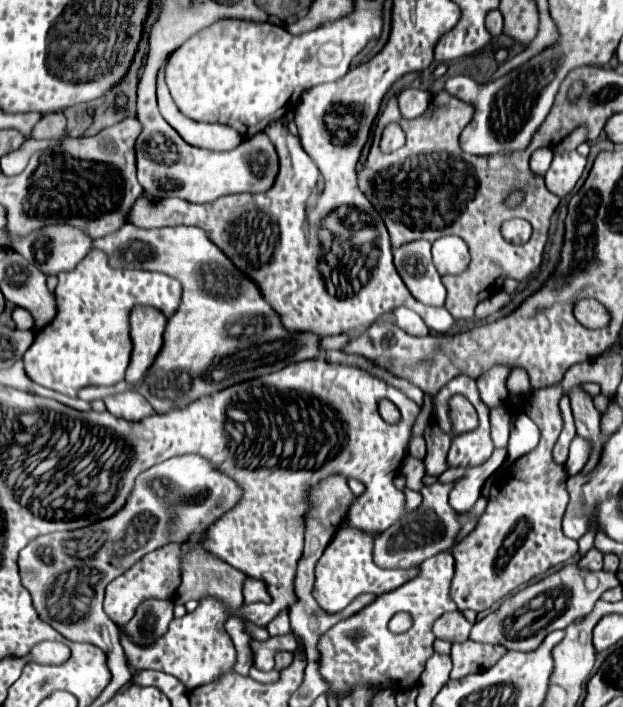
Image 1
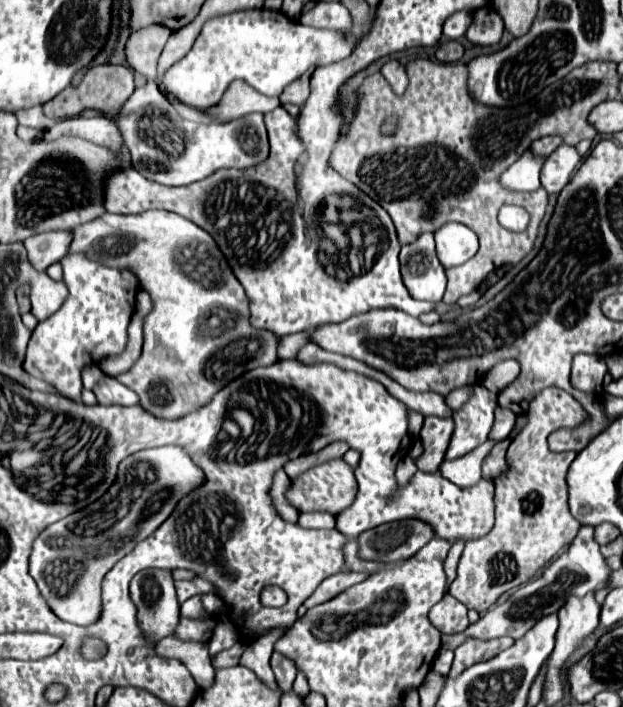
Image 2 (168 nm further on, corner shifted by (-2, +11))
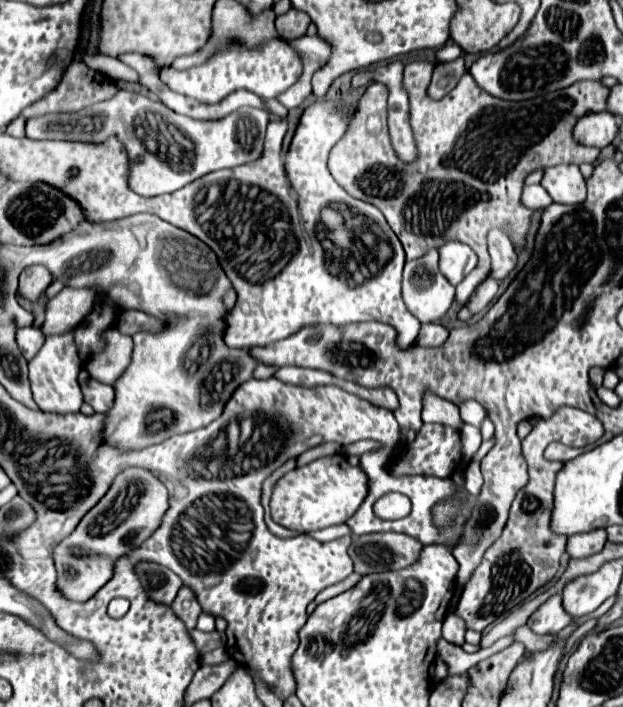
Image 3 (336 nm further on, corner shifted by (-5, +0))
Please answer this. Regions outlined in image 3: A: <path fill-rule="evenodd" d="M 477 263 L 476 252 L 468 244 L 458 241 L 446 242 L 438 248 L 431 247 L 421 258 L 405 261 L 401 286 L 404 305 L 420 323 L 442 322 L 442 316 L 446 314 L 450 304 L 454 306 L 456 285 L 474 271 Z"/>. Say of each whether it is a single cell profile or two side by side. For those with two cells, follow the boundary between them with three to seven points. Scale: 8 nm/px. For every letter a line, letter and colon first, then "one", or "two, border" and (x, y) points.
A: two, border (438, 248), (439, 270), (455, 286)

